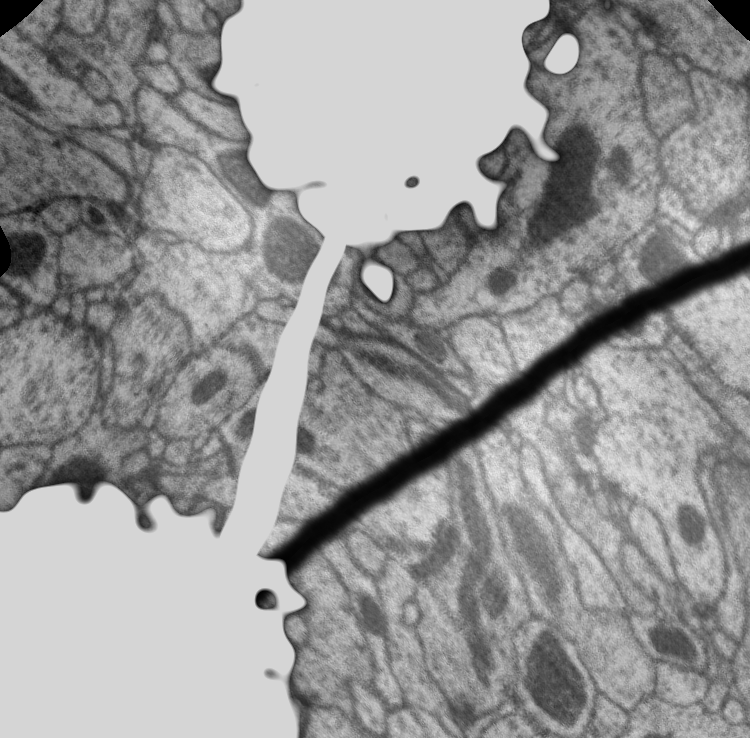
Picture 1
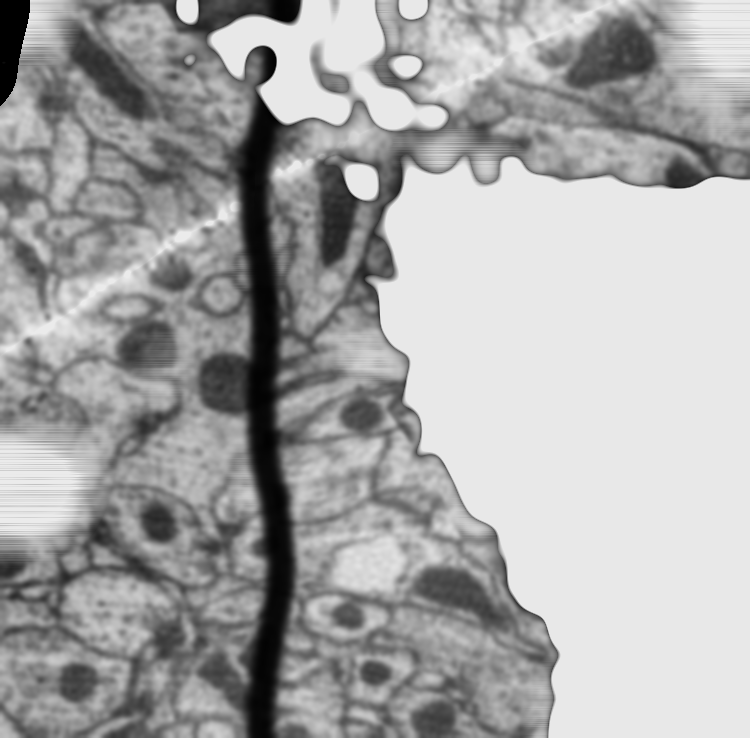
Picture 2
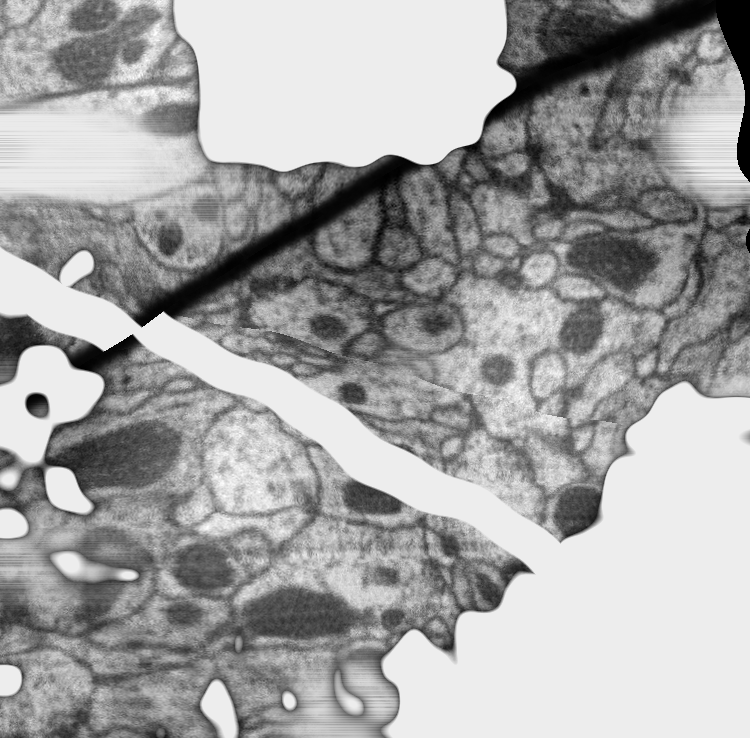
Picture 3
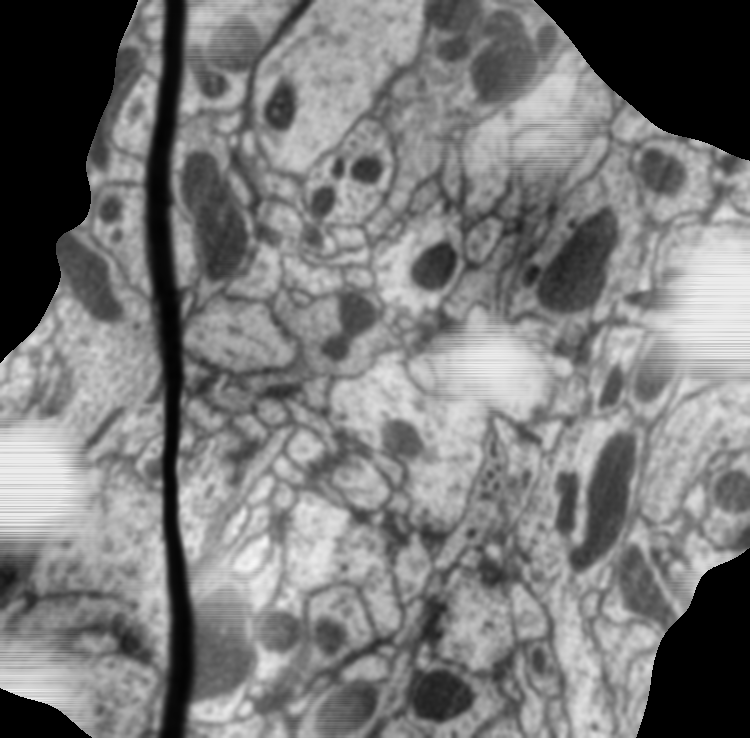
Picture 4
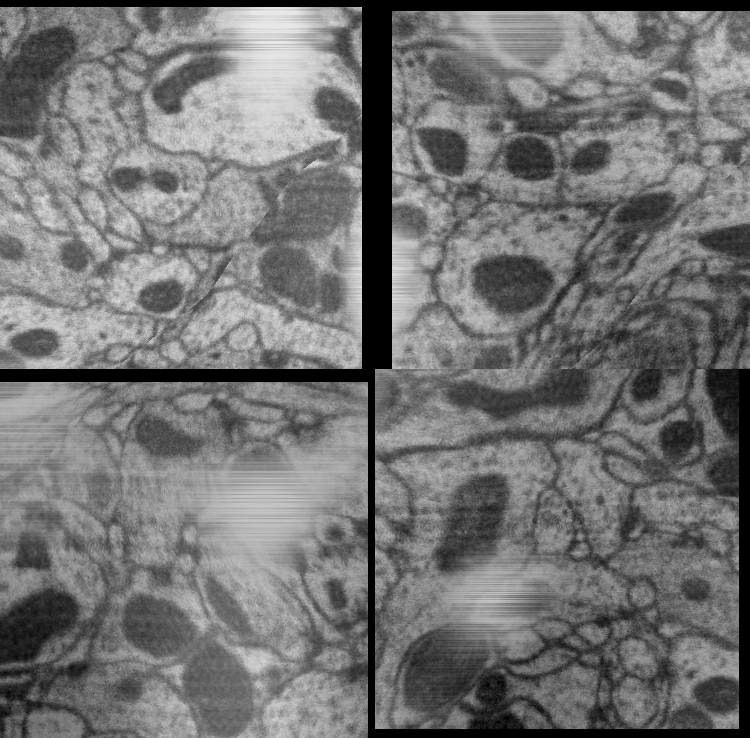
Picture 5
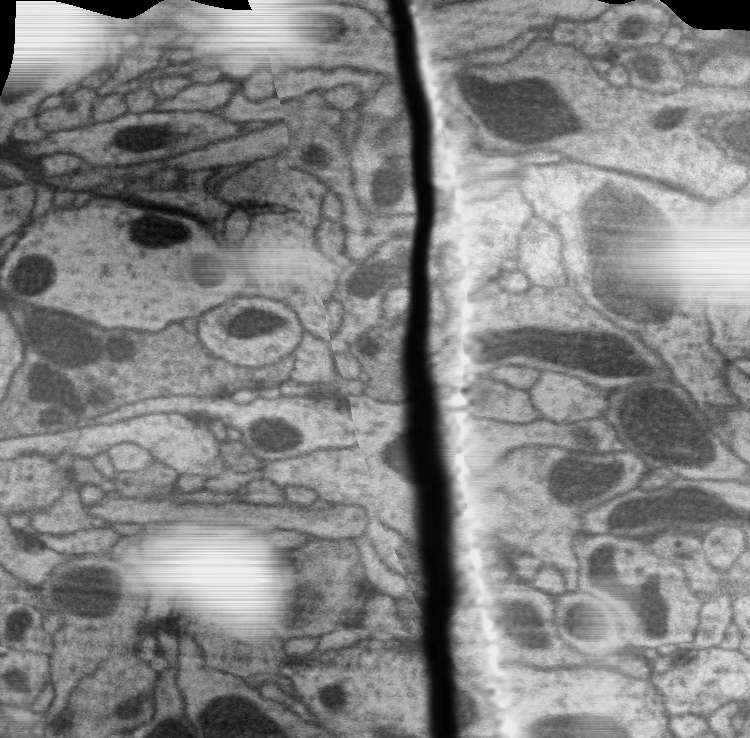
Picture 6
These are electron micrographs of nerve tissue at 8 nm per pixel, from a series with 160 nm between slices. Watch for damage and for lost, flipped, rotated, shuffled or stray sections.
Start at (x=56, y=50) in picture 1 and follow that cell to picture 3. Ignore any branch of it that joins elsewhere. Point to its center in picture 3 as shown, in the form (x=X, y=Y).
(x=735, y=262)

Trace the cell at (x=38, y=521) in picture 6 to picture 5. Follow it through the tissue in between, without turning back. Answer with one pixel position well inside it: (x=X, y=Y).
(x=245, y=410)

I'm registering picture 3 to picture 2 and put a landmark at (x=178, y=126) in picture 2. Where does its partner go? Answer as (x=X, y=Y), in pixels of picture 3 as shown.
(x=579, y=122)

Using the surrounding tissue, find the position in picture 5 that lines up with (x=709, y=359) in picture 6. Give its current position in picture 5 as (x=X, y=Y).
(x=400, y=620)

